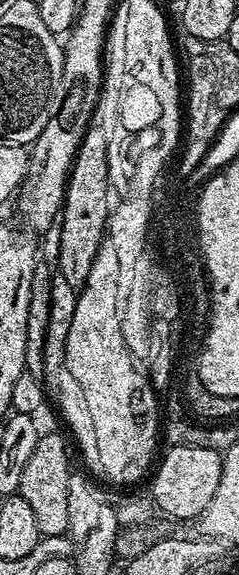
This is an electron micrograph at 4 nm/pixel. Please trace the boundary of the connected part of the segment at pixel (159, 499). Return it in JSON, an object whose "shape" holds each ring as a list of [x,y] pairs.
{"shape":[[[169,447],[166,452],[165,456],[164,454],[160,456],[151,475],[152,502],[158,512],[162,511],[173,519],[196,521],[201,518],[207,505],[211,505],[211,497],[215,497],[215,489],[219,489],[222,452],[202,447]]]}

